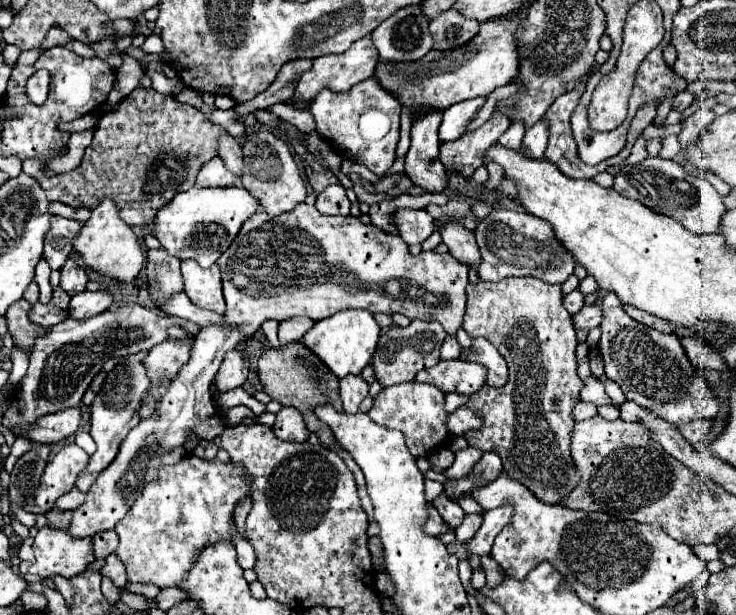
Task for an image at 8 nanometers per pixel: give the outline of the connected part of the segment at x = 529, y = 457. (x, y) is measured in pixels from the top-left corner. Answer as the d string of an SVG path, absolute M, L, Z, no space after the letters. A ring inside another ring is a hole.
M510 277L496 283L478 279L476 283L468 283L466 295L468 305L462 329L472 339L484 337L498 349L508 363L508 383L498 389L484 385L480 391L470 395L464 407L482 417L482 427L466 431L464 439L470 447L498 453L508 477L522 481L522 485L528 487L538 501L546 505L560 505L580 483L580 473L570 457L570 437L576 423L572 409L580 401L582 389L582 379L576 373L576 331L572 315L562 305L560 285L546 285L534 277Z

